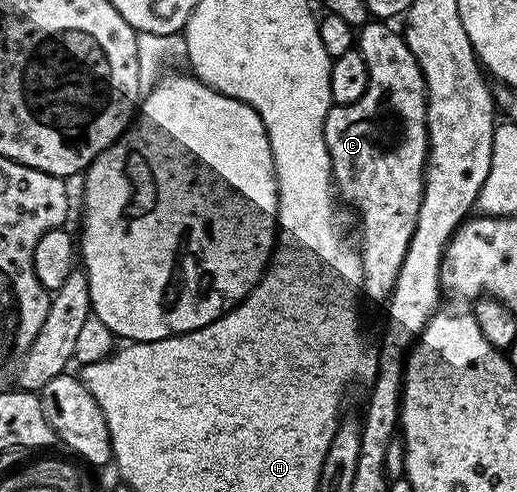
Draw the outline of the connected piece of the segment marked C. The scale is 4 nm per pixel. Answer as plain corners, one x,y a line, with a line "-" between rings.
369,20
359,27
358,49
362,60
366,60
368,87
362,100
354,100
354,104
349,106
333,105
324,125
324,139
330,152
332,181
337,195
345,203
348,201
360,217
358,249
364,273
362,294
367,301
369,298
372,302
380,303
392,295
402,260
414,236
414,228
418,224
418,208
422,206
424,195
424,166
428,162
428,93
424,87
424,77
403,33
399,29
391,30
388,26
391,25
384,20

